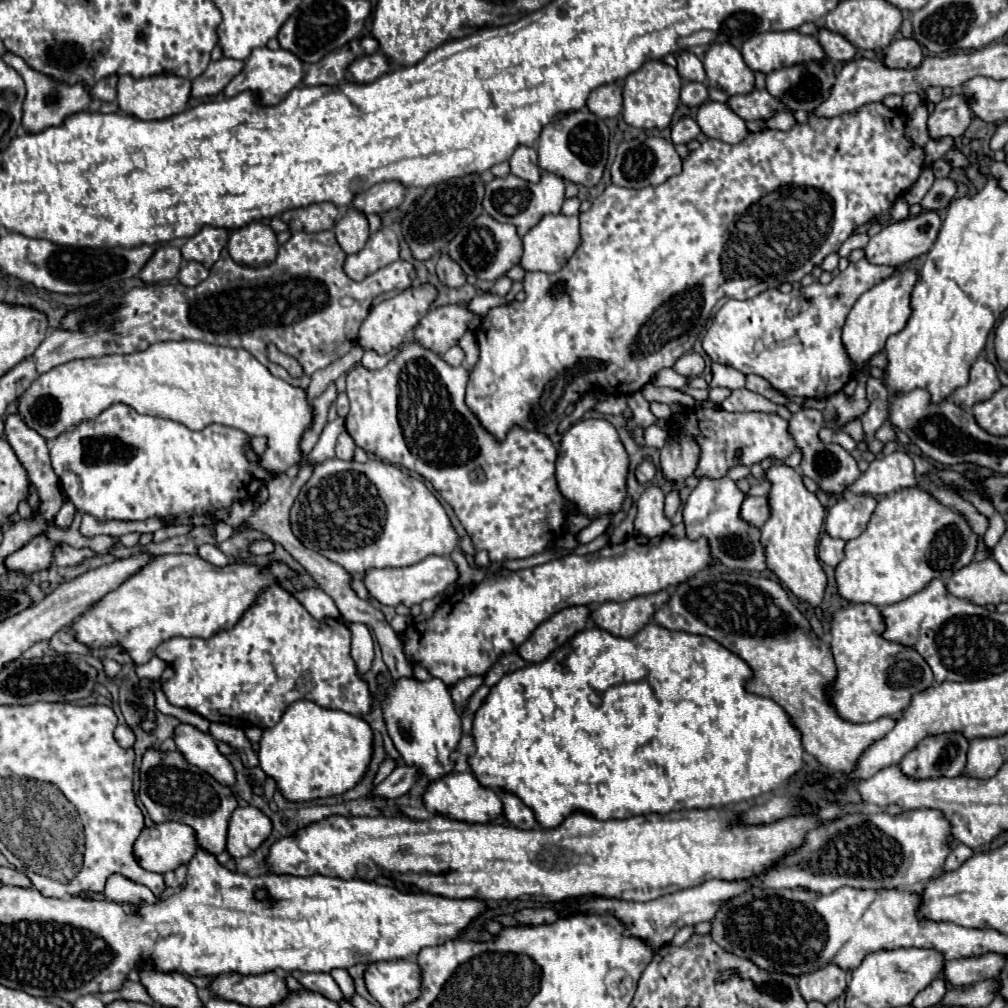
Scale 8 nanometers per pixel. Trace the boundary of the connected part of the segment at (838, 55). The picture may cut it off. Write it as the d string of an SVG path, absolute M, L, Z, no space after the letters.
M820 28L820 32L818 32L816 38L822 44L822 48L824 48L824 52L826 52L826 56L830 60L842 62L842 64L854 60L856 48L848 40L844 40L844 36L834 34L834 32L828 32L826 28Z

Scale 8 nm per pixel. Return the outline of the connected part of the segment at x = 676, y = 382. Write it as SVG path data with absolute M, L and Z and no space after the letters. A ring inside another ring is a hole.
M662 368L662 370L654 376L652 384L656 384L656 386L672 386L672 388L684 388L684 386L688 384L688 378L676 374L672 368Z

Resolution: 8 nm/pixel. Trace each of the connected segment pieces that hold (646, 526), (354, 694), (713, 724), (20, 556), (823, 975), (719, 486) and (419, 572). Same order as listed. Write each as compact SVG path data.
M648 486L638 500L638 514L634 520L634 532L638 536L656 538L668 534L672 528L670 518L664 514L664 494L656 486Z
M278 584L268 586L234 628L222 630L208 640L182 636L170 638L156 648L156 656L174 668L174 676L160 682L168 702L172 706L188 708L210 722L222 722L238 728L272 728L282 718L286 708L296 700L312 700L320 706L344 710L354 716L370 714L374 704L370 686L368 682L362 682L350 654L348 626L334 618L312 618L306 608Z
M654 622L646 624L632 638L616 638L600 628L582 630L564 646L556 648L546 660L508 672L498 684L490 688L488 698L474 714L472 738L476 750L468 756L468 764L482 786L498 788L498 792L510 792L518 796L528 808L534 810L536 820L544 828L556 828L556 824L562 824L564 816L570 816L572 812L586 812L598 820L620 820L646 814L668 814L694 808L722 808L730 804L750 802L754 798L766 796L768 792L786 788L790 776L796 774L804 764L800 732L792 726L788 714L774 700L746 692L744 684L750 676L752 670L742 658L708 636L672 632Z
M46 534L34 536L22 548L4 558L4 566L10 572L20 574L36 574L40 570L48 570L54 564L54 546Z
M826 964L820 970L802 974L798 978L798 986L800 986L800 992L802 992L806 1002L816 1000L816 1002L828 1004L828 1002L832 1002L832 1000L836 1000L838 996L844 994L846 974L848 972L842 970L840 966Z
M730 478L724 480L700 480L692 490L688 502L684 504L684 526L688 540L706 538L710 556L714 562L726 566L728 570L766 570L766 548L760 540L760 528L746 522L740 516L740 506L744 502L744 492Z
M428 556L420 560L418 564L406 566L406 568L380 568L380 570L366 570L364 572L364 586L368 594L386 606L414 606L420 604L426 598L440 596L450 584L456 584L458 572L454 562L448 556Z

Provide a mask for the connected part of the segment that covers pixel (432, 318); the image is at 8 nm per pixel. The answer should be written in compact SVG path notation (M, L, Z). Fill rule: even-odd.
M462 304L434 308L412 330L412 340L418 342L422 348L442 356L448 348L458 344L472 318L474 316Z

